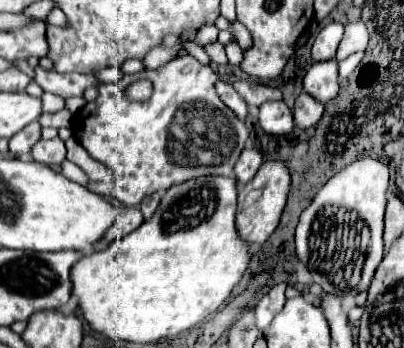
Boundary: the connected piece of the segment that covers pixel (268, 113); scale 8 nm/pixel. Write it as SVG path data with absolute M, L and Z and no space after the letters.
M265 102L259 108L259 124L267 134L289 134L295 128L295 122L291 118L291 110L285 102Z

